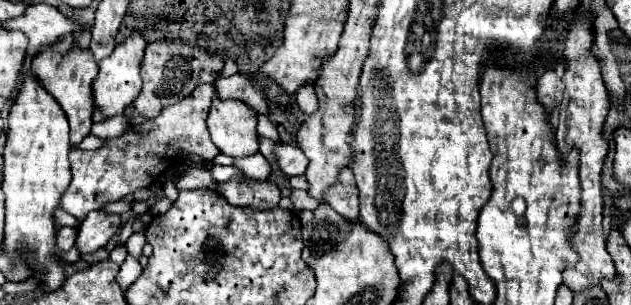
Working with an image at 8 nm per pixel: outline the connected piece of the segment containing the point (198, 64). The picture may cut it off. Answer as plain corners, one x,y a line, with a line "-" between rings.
155,40
147,46
143,66
141,66
141,78
143,78
143,90
137,96
135,104
131,108
145,118
155,118
159,112
181,98
189,96
191,90
199,84
215,84
221,78
223,72
223,58
217,54
211,54
199,46
187,44
183,40

